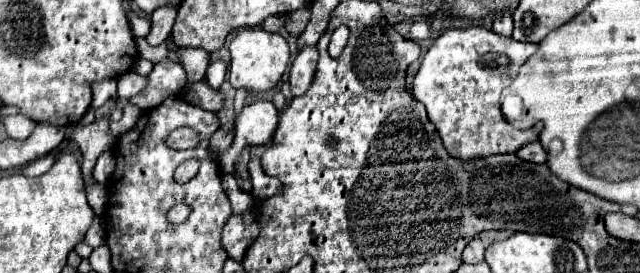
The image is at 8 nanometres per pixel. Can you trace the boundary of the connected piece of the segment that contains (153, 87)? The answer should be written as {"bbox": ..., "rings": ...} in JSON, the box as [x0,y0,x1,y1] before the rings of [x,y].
{"bbox":[130,59,186,111],"rings":[[[164,59],[154,65],[152,73],[148,75],[148,87],[140,99],[130,99],[140,109],[148,111],[158,107],[164,99],[172,97],[176,91],[180,91],[186,83],[186,71],[180,63],[174,63],[170,59]]]}

